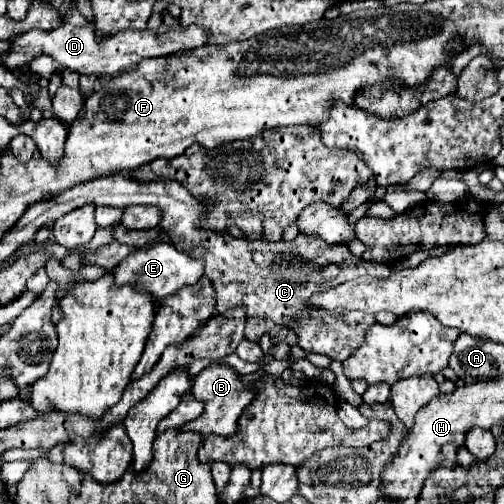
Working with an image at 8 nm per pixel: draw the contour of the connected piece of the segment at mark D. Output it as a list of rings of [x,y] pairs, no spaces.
[[[62,24],[60,28],[54,28],[54,30],[34,28],[30,32],[26,32],[24,36],[16,36],[10,40],[12,50],[4,58],[4,68],[8,68],[8,70],[22,68],[22,66],[30,64],[34,58],[38,58],[40,54],[48,54],[58,62],[60,68],[68,68],[78,74],[112,76],[112,74],[118,74],[122,70],[136,66],[136,62],[140,58],[156,58],[156,56],[192,50],[192,48],[204,46],[208,42],[208,38],[210,38],[210,32],[196,24],[190,24],[186,28],[182,24],[176,24],[170,28],[166,24],[162,24],[158,30],[122,30],[112,36],[106,36],[106,38],[98,38],[96,30],[90,24],[86,24],[86,26]]]

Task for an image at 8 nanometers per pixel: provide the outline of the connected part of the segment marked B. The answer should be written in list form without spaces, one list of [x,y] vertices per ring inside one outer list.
[[[212,364],[210,368],[202,370],[198,376],[194,376],[194,386],[192,386],[192,394],[198,400],[206,402],[204,412],[182,426],[182,430],[196,430],[202,436],[206,434],[218,434],[218,436],[232,436],[238,428],[238,416],[242,414],[242,410],[254,400],[256,396],[256,382],[244,382],[242,374],[236,372],[232,366],[228,364]]]

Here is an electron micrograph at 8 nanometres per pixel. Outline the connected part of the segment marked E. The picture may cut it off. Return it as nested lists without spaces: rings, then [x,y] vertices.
[[[156,242],[148,248],[140,248],[130,252],[124,258],[124,264],[116,268],[116,284],[132,284],[138,290],[148,290],[154,298],[166,298],[178,292],[180,288],[196,284],[204,272],[204,262],[200,258],[194,258],[186,252],[180,252],[174,248],[174,244],[168,242]]]

